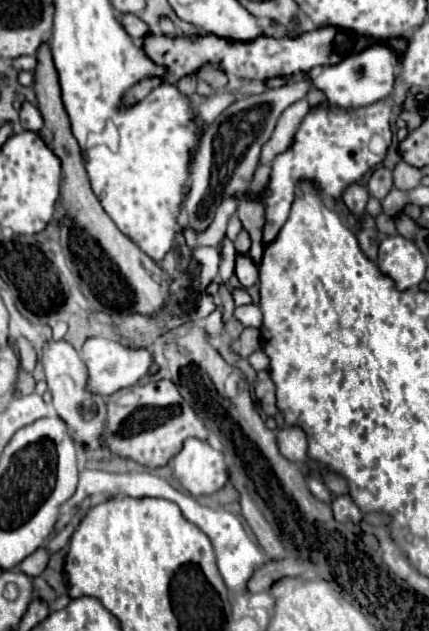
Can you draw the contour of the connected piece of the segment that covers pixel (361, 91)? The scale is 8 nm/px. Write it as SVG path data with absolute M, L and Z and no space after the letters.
M352 55L342 59L338 65L324 67L322 73L314 79L314 87L324 91L330 105L352 109L386 99L394 89L394 77L396 75L394 75L394 67L390 67L390 61L378 63L372 61L372 55Z

